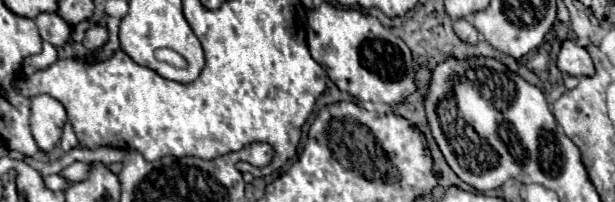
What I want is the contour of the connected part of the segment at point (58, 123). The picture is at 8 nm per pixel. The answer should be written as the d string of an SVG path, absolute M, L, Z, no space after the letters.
M48 94L32 98L30 128L42 152L50 152L60 142L64 122L66 122L66 110L56 98Z

